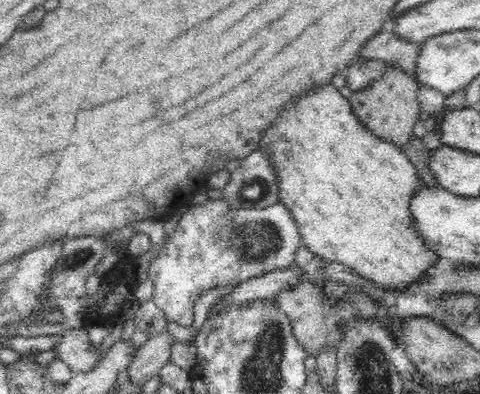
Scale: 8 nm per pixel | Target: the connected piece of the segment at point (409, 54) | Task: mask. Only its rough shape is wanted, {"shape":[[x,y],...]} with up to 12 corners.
{"shape":[[380,30],[357,58],[383,60],[417,80],[420,42]]}

